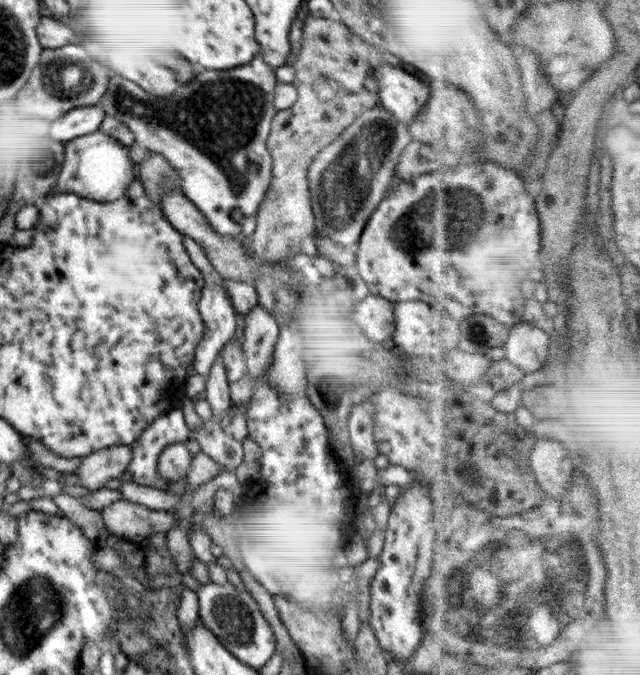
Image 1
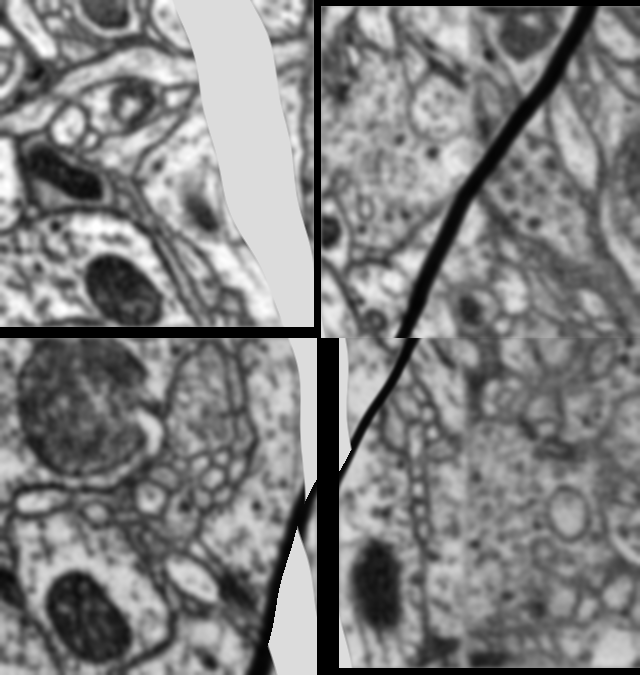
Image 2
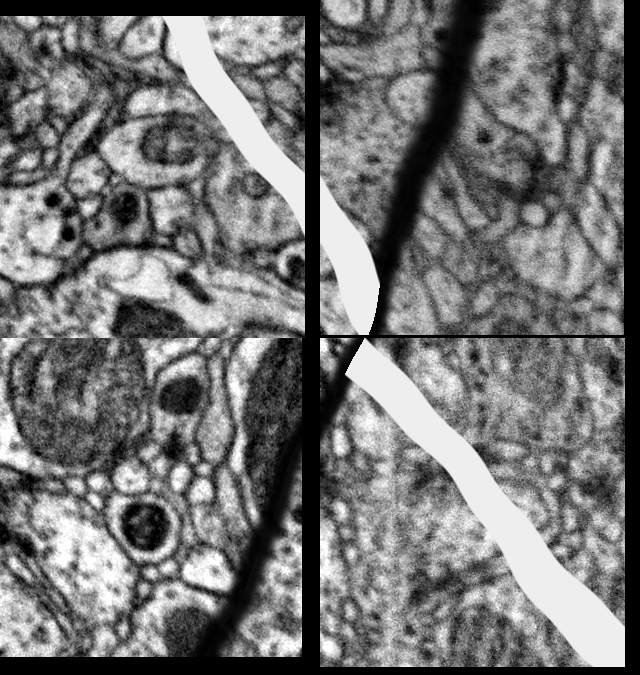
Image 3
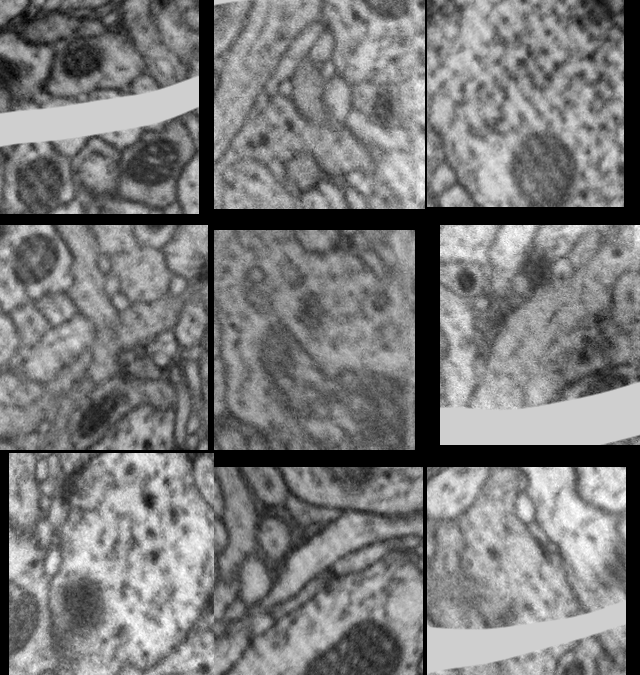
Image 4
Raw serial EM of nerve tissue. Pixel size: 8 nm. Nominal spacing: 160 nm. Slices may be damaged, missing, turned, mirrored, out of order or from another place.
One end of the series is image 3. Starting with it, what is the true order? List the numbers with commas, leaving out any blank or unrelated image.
3, 2, 4, 1

